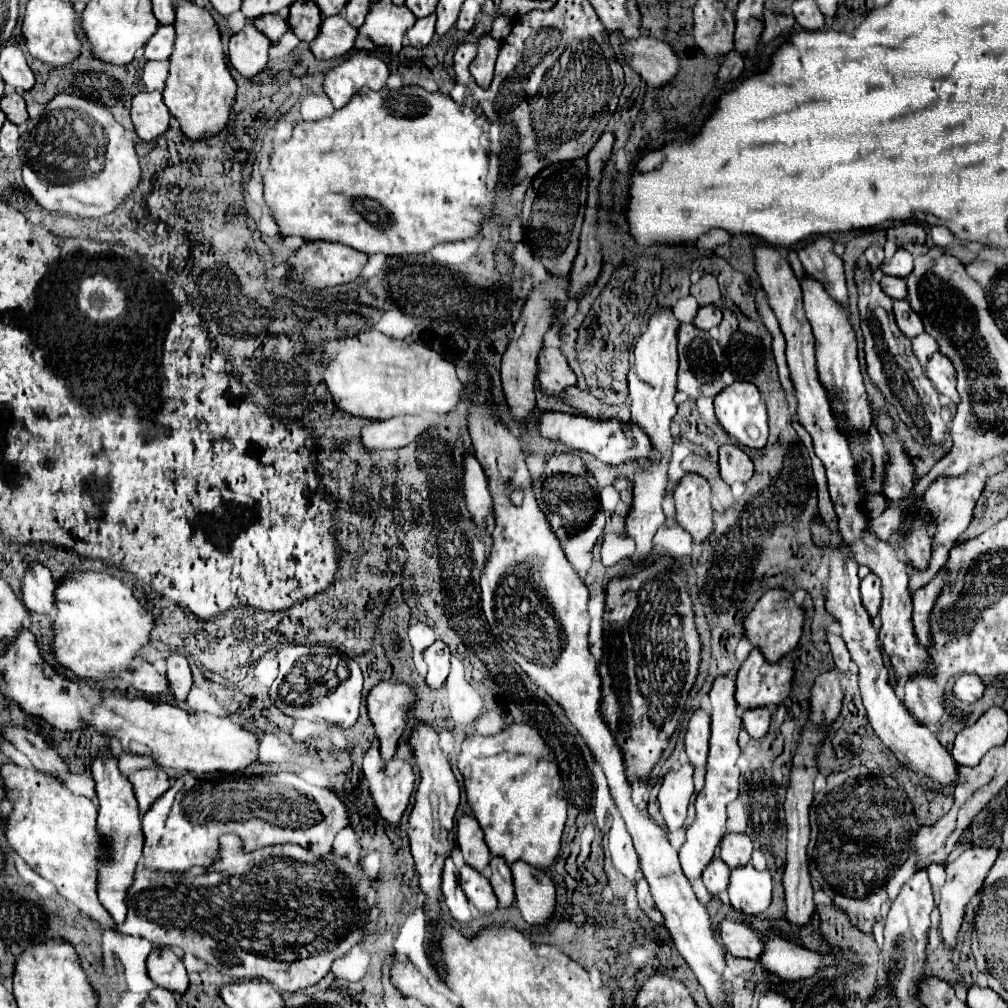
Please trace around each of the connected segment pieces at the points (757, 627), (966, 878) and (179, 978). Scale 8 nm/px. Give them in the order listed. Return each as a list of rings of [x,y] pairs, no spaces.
[[[771,588],[761,596],[761,600],[755,604],[751,614],[747,616],[745,636],[749,636],[751,642],[761,648],[761,652],[765,654],[769,662],[775,662],[797,646],[803,634],[803,622],[805,622],[805,608],[795,604],[793,594],[785,588]]]
[[[971,846],[967,848],[955,862],[949,862],[945,866],[945,884],[941,886],[941,900],[939,900],[939,912],[941,912],[941,934],[943,934],[943,944],[947,950],[955,950],[957,946],[957,934],[959,928],[963,924],[963,916],[965,916],[965,908],[971,902],[971,898],[979,892],[979,888],[983,886],[983,880],[987,876],[987,872],[991,870],[991,864],[995,862],[995,856],[999,854],[999,848],[993,846],[989,850],[983,850],[981,846]]]
[[[153,950],[147,958],[147,970],[157,986],[171,990],[173,994],[185,994],[189,988],[189,978],[183,960],[173,950]]]

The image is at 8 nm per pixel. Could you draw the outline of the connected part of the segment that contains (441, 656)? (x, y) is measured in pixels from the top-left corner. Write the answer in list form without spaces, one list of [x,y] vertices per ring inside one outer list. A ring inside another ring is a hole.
[[[437,640],[435,644],[431,644],[425,652],[423,652],[423,658],[429,666],[429,672],[427,672],[427,684],[431,688],[439,688],[445,680],[447,680],[447,674],[449,674],[449,646],[441,640]]]

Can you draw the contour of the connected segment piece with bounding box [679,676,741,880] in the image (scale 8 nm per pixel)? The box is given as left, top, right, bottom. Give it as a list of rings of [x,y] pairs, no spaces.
[[[719,676],[713,682],[709,698],[713,704],[713,718],[711,718],[711,748],[709,748],[709,760],[707,760],[707,776],[705,776],[705,786],[697,794],[697,800],[695,800],[697,818],[687,828],[687,840],[679,852],[683,874],[689,880],[701,878],[703,870],[713,860],[715,850],[727,832],[727,804],[739,796],[737,758],[741,750],[737,746],[737,734],[741,728],[741,718],[739,718],[737,702],[735,702],[735,680],[727,676]]]

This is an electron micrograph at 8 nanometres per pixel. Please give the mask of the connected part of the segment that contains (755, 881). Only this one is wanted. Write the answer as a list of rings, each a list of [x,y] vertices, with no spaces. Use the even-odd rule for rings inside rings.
[[[751,864],[731,870],[729,900],[737,912],[755,916],[769,908],[771,904],[771,876],[769,872],[759,872]]]

